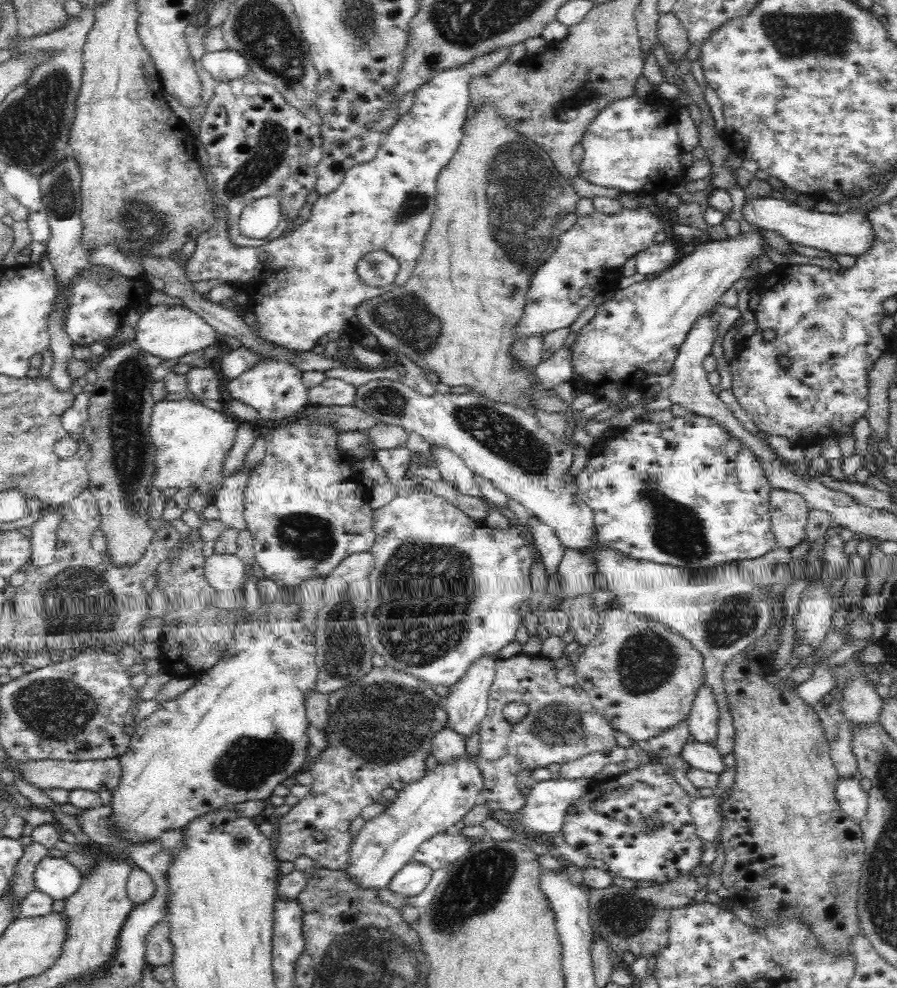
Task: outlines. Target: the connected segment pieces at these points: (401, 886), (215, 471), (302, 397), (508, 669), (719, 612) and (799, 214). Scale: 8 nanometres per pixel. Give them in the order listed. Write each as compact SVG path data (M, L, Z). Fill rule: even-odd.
M412 858L392 877L388 888L407 898L415 897L428 886L432 880L432 874L434 874L434 869L430 868L430 865Z
M188 397L178 401L158 401L154 407L149 422L149 435L155 448L155 461L153 478L150 479L149 486L158 488L158 490L176 488L178 491L193 488L193 491L188 494L187 508L200 514L208 506L215 504L215 492L226 477L224 476L224 462L226 462L228 452L234 446L240 424L228 418L224 412L210 410L202 403Z
M262 357L264 360L260 360L254 368L226 382L224 390L227 399L245 402L256 409L264 420L289 420L301 414L309 405L308 391L301 379L303 372L291 364Z
M524 654L495 662L487 709L477 730L478 768L482 777L482 798L497 802L498 808L504 812L517 814L525 802L525 796L517 787L520 772L548 768L551 764L562 766L590 752L609 751L617 745L610 724L602 715L596 714L588 693L578 684L570 688L560 686L551 662L548 658L528 658ZM518 701L530 706L530 716L526 716L518 726L512 726L504 722L501 712L506 704Z
M598 544L594 548L594 564L598 567L599 574L606 580L607 590L612 591L615 597L615 607L622 611L644 615L655 621L666 624L673 633L682 636L692 647L696 648L704 658L704 668L707 673L708 689L718 711L718 740L716 749L723 755L734 751L735 728L734 719L730 716L730 703L727 702L726 686L723 683L724 664L732 658L741 655L744 650L761 640L769 631L773 622L774 602L778 588L756 584L756 580L750 578L740 563L727 562L705 569L706 580L700 584L682 584L672 586L666 594L662 594L662 565L652 561L632 560L620 552L614 552L612 548L605 548L604 544Z
M778 194L775 198L764 200L750 200L744 206L744 216L753 226L759 230L766 229L777 232L782 239L792 244L806 246L806 248L818 248L829 254L848 254L856 256L862 254L868 246L872 247L873 232L869 222L866 222L860 214L823 214L811 210L802 210L800 206L784 202Z

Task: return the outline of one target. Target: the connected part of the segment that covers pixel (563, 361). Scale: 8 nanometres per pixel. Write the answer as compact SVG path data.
M565 345L554 351L545 361L541 360L536 366L536 381L540 383L540 390L551 389L559 382L570 380L574 374L571 362L571 347Z

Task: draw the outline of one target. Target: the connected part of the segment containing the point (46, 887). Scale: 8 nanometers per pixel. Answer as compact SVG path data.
M60 857L43 858L34 872L37 890L54 901L66 901L74 896L82 884L82 879L82 871Z

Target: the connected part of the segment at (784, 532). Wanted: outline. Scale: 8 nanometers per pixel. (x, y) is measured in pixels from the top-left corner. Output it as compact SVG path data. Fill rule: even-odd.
M773 489L769 496L769 509L771 512L772 532L776 535L776 546L788 547L791 550L802 539L806 539L807 535L804 529L806 528L810 508L804 497L784 489Z

